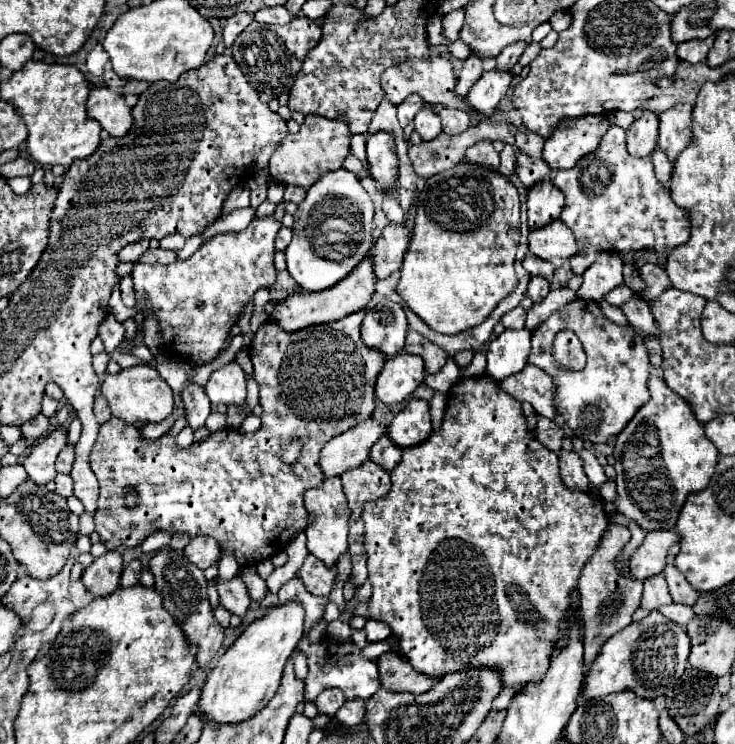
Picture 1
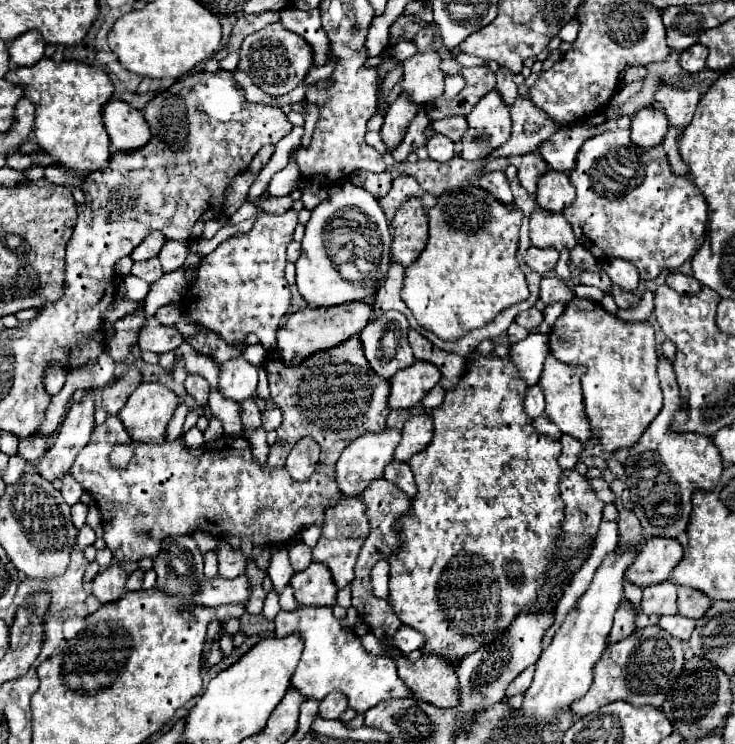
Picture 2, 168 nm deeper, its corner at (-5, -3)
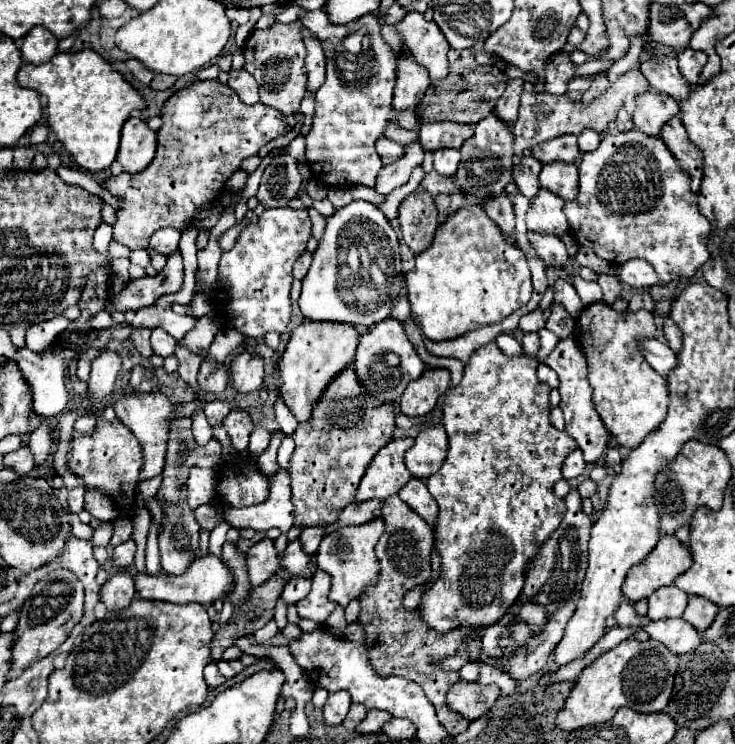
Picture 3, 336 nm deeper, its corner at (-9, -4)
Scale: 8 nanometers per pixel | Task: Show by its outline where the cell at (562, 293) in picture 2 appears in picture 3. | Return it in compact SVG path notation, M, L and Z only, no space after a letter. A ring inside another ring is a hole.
M559 279L559 281L555 281L555 285L553 285L553 293L555 293L555 297L553 297L555 303L561 303L573 317L577 317L577 315L581 313L583 303L581 303L581 299L579 299L575 287L573 287L567 279Z

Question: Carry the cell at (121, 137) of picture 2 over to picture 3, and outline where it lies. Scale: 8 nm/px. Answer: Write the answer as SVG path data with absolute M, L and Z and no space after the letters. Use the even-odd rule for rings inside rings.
M129 117L121 129L121 145L117 153L117 161L121 163L121 167L127 173L143 171L151 163L155 149L155 131L149 129L149 125L143 119Z

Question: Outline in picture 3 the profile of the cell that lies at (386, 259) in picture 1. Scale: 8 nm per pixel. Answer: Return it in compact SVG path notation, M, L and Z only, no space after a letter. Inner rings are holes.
M415 191L399 205L399 225L405 245L413 253L421 253L433 243L439 227L433 197L427 191Z

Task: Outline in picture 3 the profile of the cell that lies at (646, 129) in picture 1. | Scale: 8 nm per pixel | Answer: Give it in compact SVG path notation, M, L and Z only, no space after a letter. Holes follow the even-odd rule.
M645 91L637 97L637 107L633 113L635 129L645 135L659 137L663 125L679 113L679 103L669 95L659 95L655 91Z

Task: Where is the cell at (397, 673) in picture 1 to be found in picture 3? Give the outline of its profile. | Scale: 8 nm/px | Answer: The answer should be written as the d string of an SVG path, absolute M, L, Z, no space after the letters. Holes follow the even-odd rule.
M459 681L453 683L447 691L447 707L461 713L465 719L475 721L481 717L499 697L499 687L495 683L481 685L481 683L467 683Z

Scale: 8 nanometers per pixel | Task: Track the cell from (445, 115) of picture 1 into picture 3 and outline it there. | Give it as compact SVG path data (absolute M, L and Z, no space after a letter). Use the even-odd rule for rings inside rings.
M441 121L441 123L427 123L419 129L419 141L423 149L441 149L451 147L459 149L465 139L473 135L473 125L463 125L455 121Z

